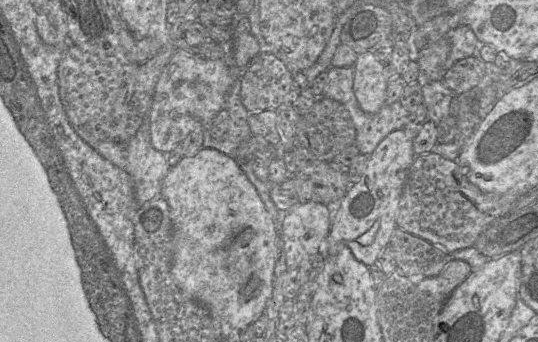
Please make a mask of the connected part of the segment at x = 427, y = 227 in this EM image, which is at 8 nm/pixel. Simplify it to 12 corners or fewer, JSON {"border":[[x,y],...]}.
{"border":[[416,155],[398,228],[448,253],[472,247],[518,195],[486,193],[467,167]]}

